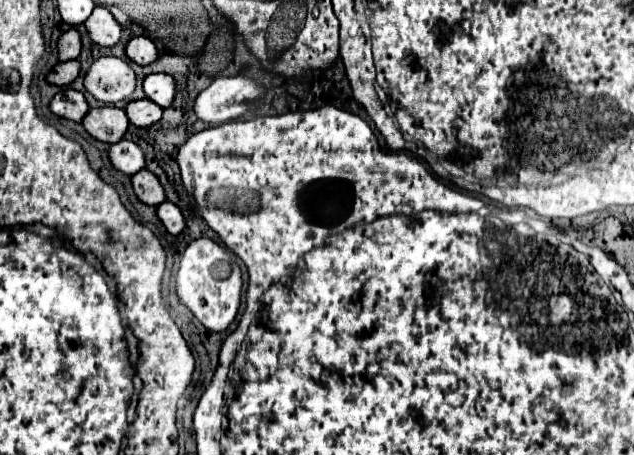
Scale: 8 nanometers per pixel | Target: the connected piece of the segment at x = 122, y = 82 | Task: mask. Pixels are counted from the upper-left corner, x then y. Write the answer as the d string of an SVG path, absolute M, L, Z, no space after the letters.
M103 56L87 70L83 86L95 100L117 104L135 90L135 72L125 60L117 56Z

